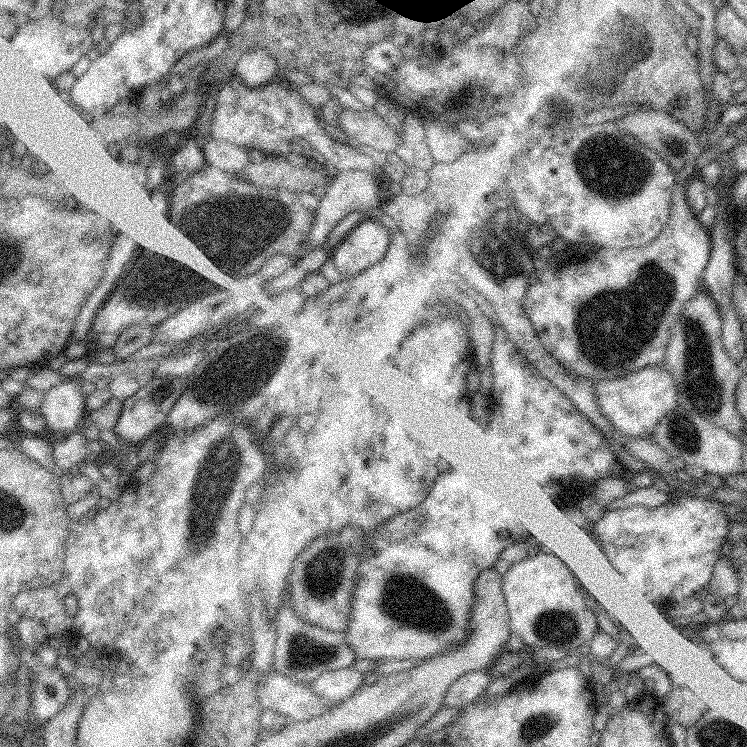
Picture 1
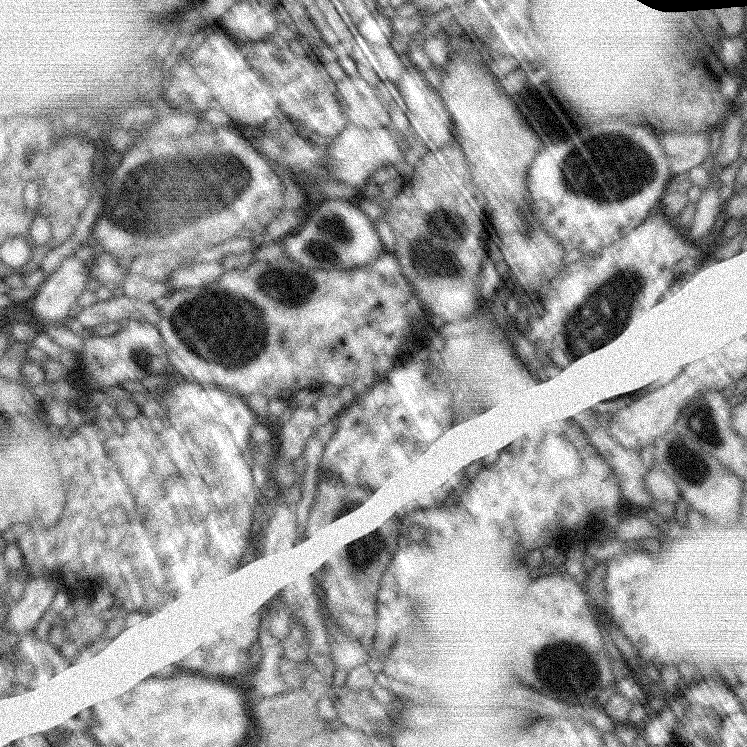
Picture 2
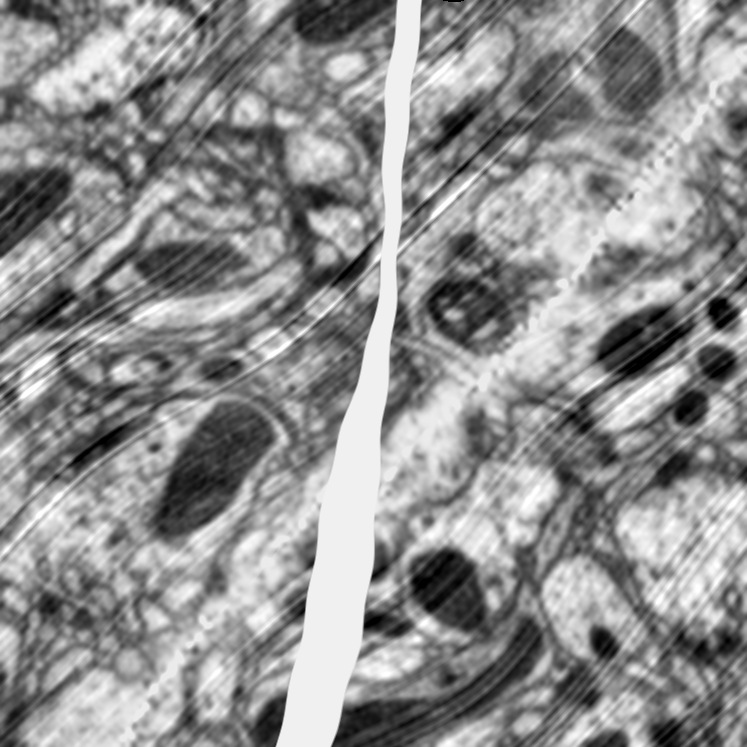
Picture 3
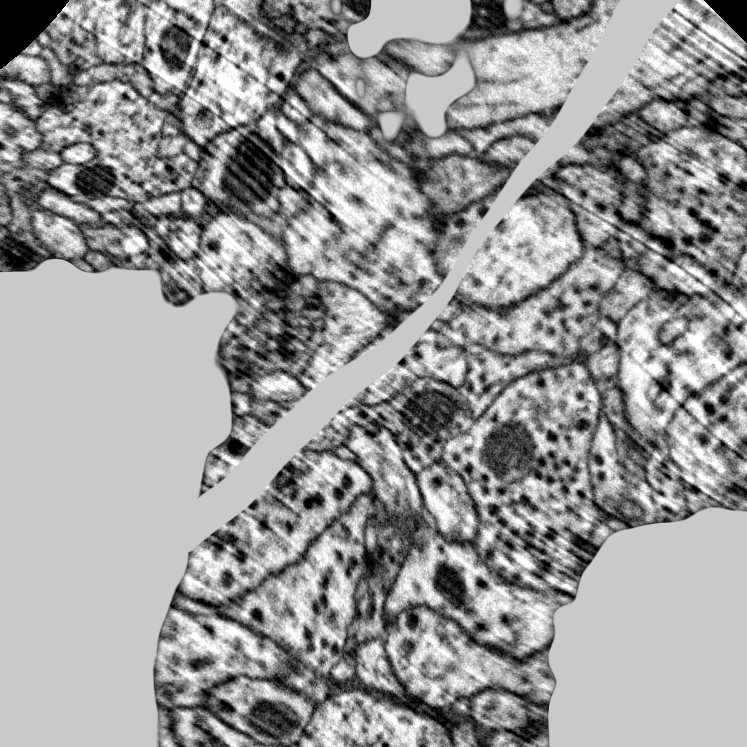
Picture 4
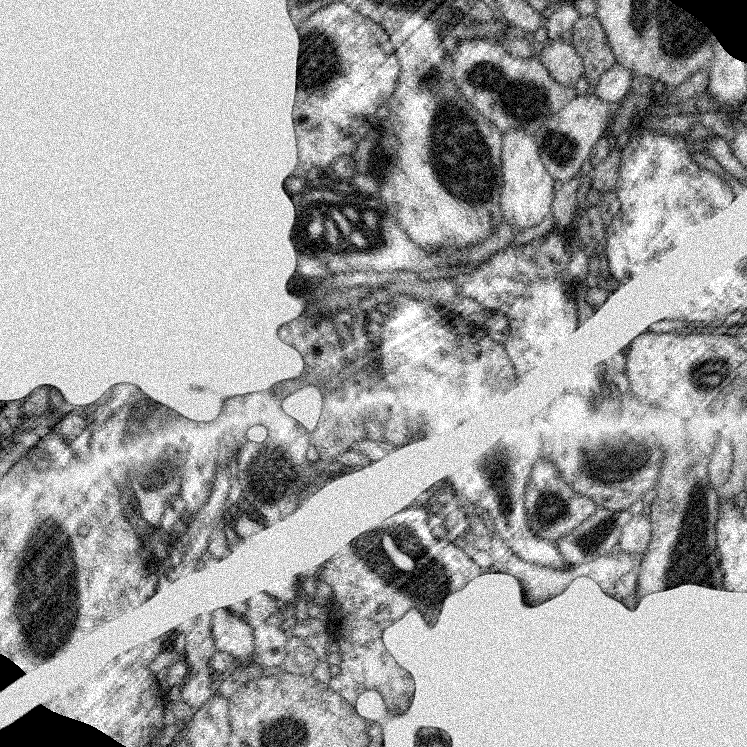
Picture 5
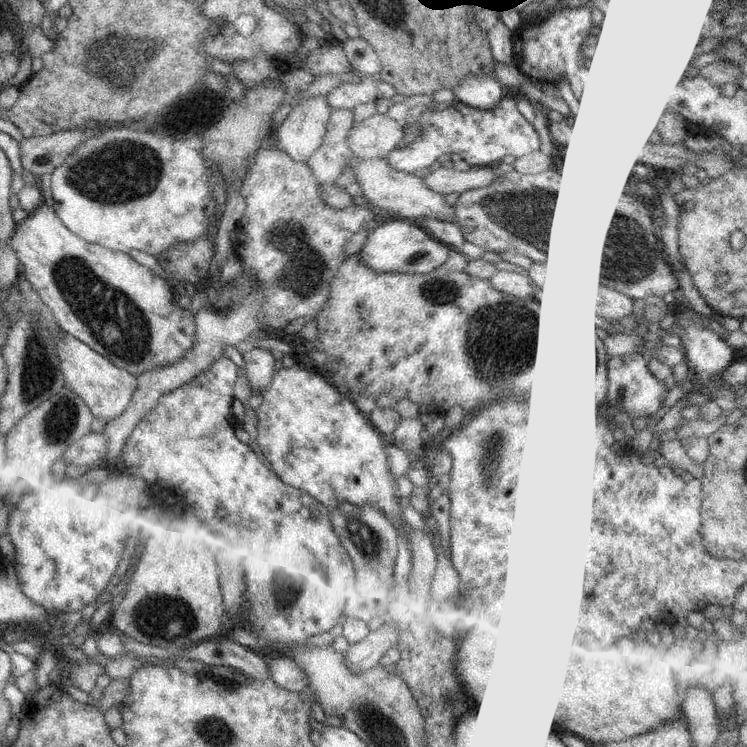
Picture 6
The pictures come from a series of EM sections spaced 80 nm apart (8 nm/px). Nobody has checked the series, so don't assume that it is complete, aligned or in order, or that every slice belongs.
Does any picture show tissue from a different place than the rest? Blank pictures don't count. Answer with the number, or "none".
4

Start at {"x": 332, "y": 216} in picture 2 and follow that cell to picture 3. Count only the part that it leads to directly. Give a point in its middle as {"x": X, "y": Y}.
{"x": 330, "y": 301}

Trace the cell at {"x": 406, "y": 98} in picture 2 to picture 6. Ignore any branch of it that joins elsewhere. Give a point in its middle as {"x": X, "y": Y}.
{"x": 300, "y": 135}

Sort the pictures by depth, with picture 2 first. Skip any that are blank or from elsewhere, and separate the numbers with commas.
2, 6, 1, 5, 3

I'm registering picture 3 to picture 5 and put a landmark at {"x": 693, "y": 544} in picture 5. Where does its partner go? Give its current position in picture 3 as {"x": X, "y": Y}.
{"x": 420, "y": 717}

